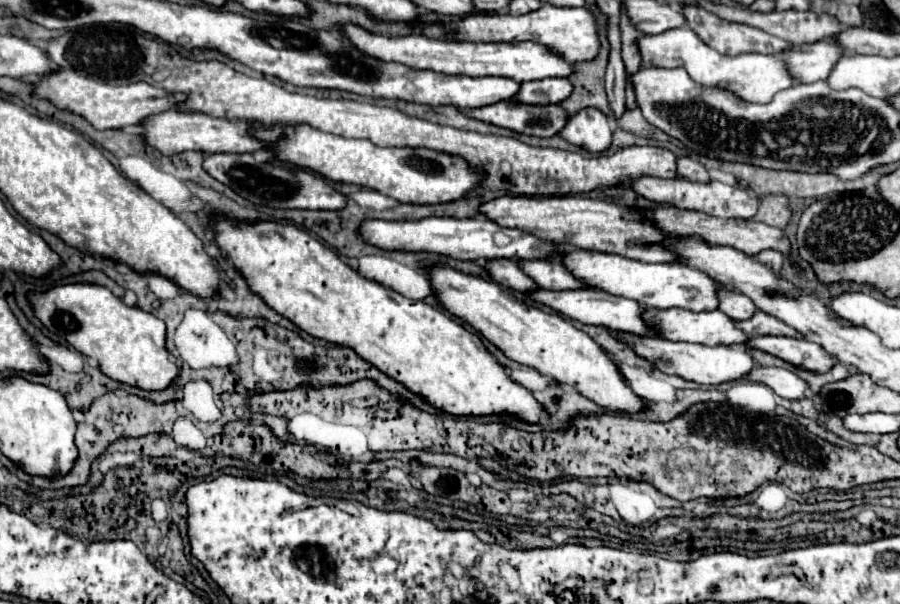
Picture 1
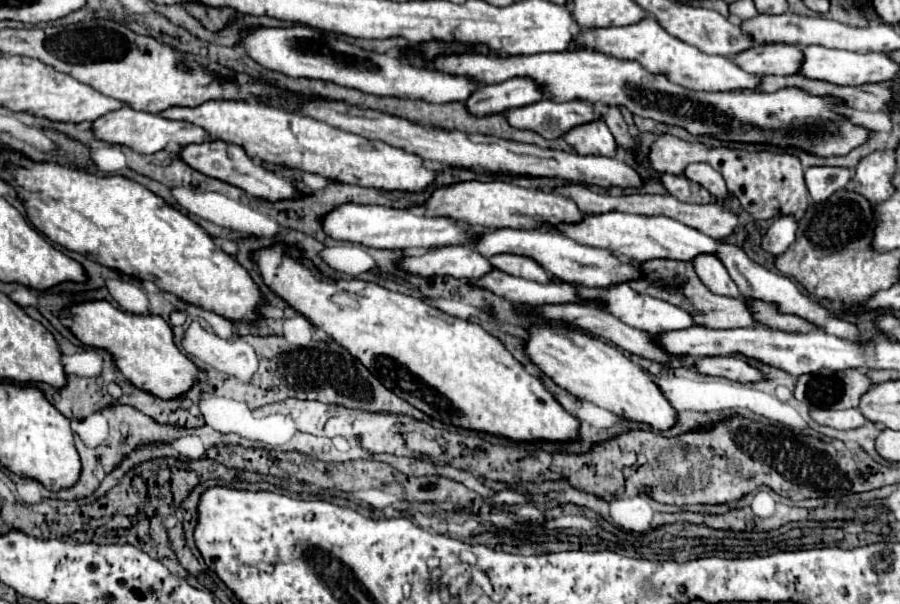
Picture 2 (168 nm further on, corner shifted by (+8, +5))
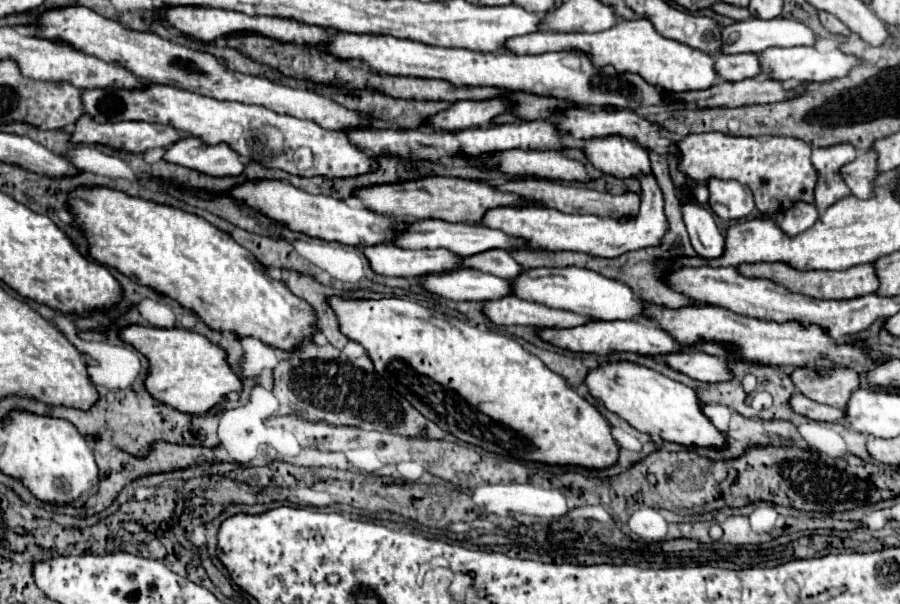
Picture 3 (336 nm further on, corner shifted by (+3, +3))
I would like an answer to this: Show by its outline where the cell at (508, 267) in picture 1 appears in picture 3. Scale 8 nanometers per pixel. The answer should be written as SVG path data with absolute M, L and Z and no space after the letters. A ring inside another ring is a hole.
M388 243L362 247L370 267L378 275L420 277L426 273L442 273L460 269L460 257L448 249L400 249Z

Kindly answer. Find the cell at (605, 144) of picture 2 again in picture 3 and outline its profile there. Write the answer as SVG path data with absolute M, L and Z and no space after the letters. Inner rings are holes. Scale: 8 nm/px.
M624 137L588 139L584 153L588 161L604 175L628 179L652 173L648 151L632 141L624 141Z

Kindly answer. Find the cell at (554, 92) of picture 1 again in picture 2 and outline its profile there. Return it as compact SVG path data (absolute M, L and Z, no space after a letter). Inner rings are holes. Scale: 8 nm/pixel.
M511 77L503 83L483 85L471 99L467 99L467 109L475 115L503 113L511 107L525 107L537 103L545 97L545 89L531 77Z

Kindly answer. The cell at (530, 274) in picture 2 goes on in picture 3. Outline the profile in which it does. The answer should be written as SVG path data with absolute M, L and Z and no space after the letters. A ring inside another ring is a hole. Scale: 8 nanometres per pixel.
M488 249L484 253L460 257L460 261L466 269L478 269L482 273L492 273L504 279L514 279L524 271L524 267L520 267L504 249Z

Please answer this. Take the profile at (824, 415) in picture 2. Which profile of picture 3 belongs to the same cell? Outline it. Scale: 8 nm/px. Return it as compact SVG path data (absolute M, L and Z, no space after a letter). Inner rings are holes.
M794 393L790 397L788 405L794 409L794 413L804 415L804 417L814 419L814 421L830 421L830 423L842 423L844 421L844 411L822 405L818 401L812 401L812 399L804 397L802 393Z

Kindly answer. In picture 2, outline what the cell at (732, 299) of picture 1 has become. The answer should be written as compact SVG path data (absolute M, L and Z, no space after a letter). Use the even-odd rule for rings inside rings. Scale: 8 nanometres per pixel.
M699 255L699 259L695 259L693 267L695 267L695 273L699 275L699 279L703 281L703 285L711 293L723 295L723 297L739 297L737 285L727 275L723 263L719 263L719 259L715 259L715 255Z

